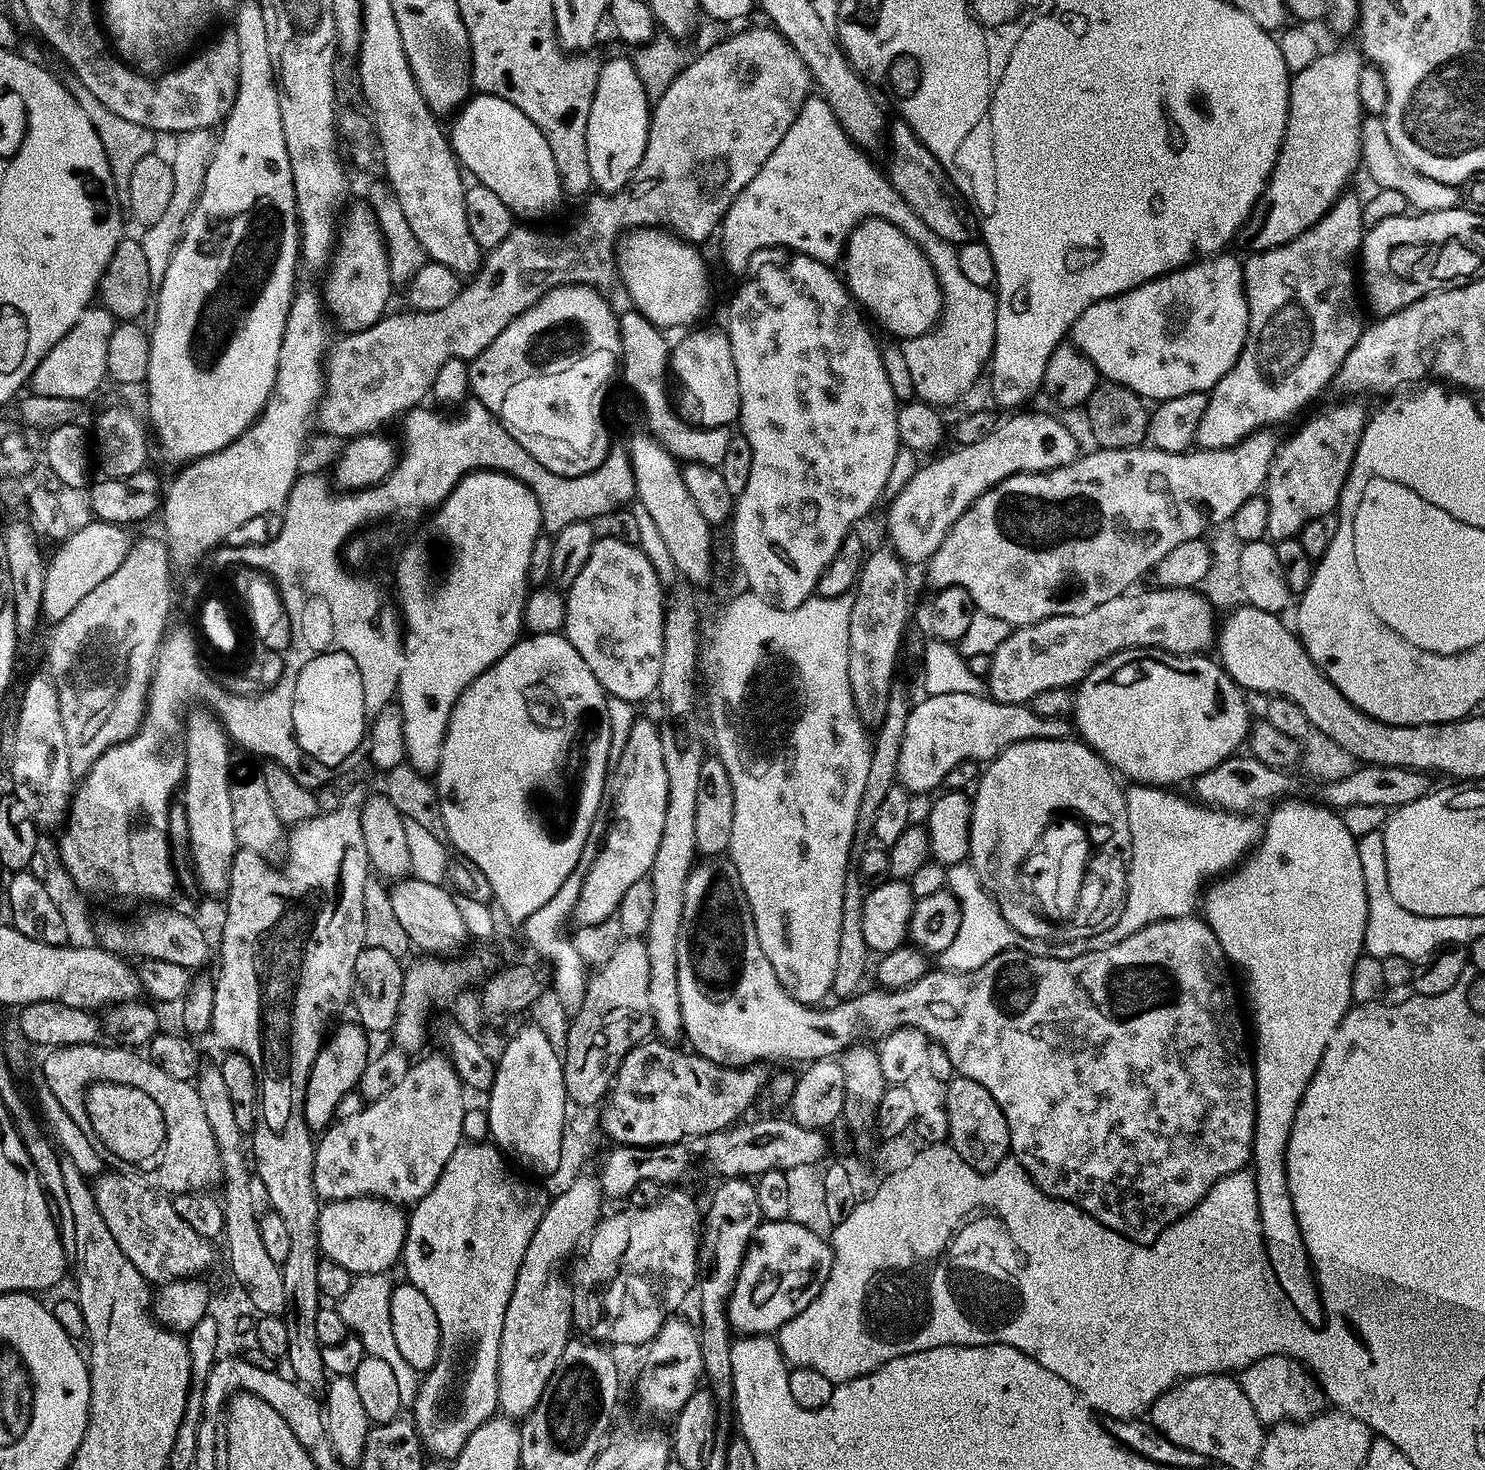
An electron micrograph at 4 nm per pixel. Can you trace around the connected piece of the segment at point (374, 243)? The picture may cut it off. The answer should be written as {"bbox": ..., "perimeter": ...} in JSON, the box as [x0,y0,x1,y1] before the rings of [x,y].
{"bbox":[322,203,392,333],"perimeter":[[[367,203],[356,204],[352,209],[347,209],[348,217],[339,225],[338,243],[330,257],[326,273],[328,277],[324,280],[322,287],[322,303],[329,313],[338,323],[344,327],[345,333],[357,332],[363,328],[368,328],[371,324],[377,324],[389,311],[388,299],[392,296],[392,272],[388,269],[390,259],[384,246],[383,234],[380,233],[379,226],[376,224],[375,214]]]}

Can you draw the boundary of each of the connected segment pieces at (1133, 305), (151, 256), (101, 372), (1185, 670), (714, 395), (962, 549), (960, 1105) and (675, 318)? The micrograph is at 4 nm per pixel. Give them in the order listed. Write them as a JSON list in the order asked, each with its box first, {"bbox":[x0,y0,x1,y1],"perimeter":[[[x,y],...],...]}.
[{"bbox":[1070,254,1248,402],"perimeter":[[[1217,254],[1215,256],[1201,258],[1188,264],[1185,268],[1180,268],[1177,272],[1168,272],[1164,276],[1154,278],[1142,286],[1130,289],[1129,292],[1123,292],[1117,296],[1111,296],[1110,298],[1099,300],[1090,306],[1086,306],[1086,310],[1082,310],[1082,314],[1074,322],[1070,333],[1071,343],[1075,344],[1077,350],[1086,358],[1090,358],[1090,362],[1096,367],[1097,373],[1105,381],[1112,381],[1128,387],[1145,401],[1159,402],[1161,400],[1169,400],[1170,398],[1178,398],[1182,394],[1211,392],[1213,386],[1234,366],[1234,362],[1242,350],[1244,339],[1248,333],[1248,303],[1246,302],[1246,294],[1244,293],[1244,266],[1239,259],[1236,261],[1234,257],[1228,255]]]},{"bbox":[139,134,217,296],"perimeter":[[[184,134],[177,140],[180,141],[174,148],[174,156],[170,158],[174,174],[173,197],[170,198],[165,213],[158,218],[158,221],[147,225],[143,229],[144,234],[139,237],[142,250],[145,251],[146,263],[149,265],[150,288],[154,296],[161,290],[162,279],[166,276],[166,269],[173,256],[173,250],[176,249],[177,242],[180,240],[185,220],[200,197],[202,186],[205,184],[206,170],[209,169],[213,158],[217,137],[212,134]]]},{"bbox":[31,306,115,399],"perimeter":[[[90,306],[32,372],[31,393],[40,397],[87,399],[107,377],[106,351],[115,325],[115,317],[109,310]]]},{"bbox":[1070,648,1250,786],"perimeter":[[[1125,648],[1123,652],[1115,652],[1110,658],[1100,661],[1084,675],[1083,680],[1074,688],[1070,716],[1074,721],[1079,739],[1088,747],[1093,748],[1121,777],[1129,776],[1132,782],[1149,786],[1176,786],[1172,784],[1180,784],[1183,780],[1192,782],[1204,772],[1218,767],[1229,757],[1235,757],[1241,751],[1239,748],[1242,748],[1247,741],[1250,731],[1248,704],[1244,701],[1245,693],[1240,685],[1228,677],[1228,671],[1224,669],[1223,664],[1217,662],[1213,657],[1212,661],[1210,657],[1211,655],[1208,654],[1175,656],[1173,652],[1163,652],[1161,648]]]},{"bbox":[670,331,740,428],"perimeter":[[[723,331],[694,332],[681,338],[670,352],[670,368],[684,383],[700,411],[699,423],[705,428],[726,428],[735,425],[740,418],[740,391],[738,370],[734,370],[734,354]]]},{"bbox":[927,430,1278,626],"perimeter":[[[1261,430],[1241,440],[1231,448],[1200,448],[1187,452],[1167,452],[1161,448],[1139,446],[1132,448],[1106,449],[1097,447],[1094,452],[1081,455],[1072,464],[1055,468],[1049,472],[1019,472],[993,488],[987,488],[971,506],[961,514],[958,522],[946,534],[942,546],[927,561],[928,580],[933,589],[956,585],[964,587],[973,599],[975,607],[986,614],[994,614],[994,618],[1002,618],[1002,622],[1013,626],[1035,624],[1051,616],[1069,616],[1070,614],[1086,614],[1086,610],[1094,610],[1094,606],[1102,606],[1102,602],[1110,602],[1110,598],[1125,595],[1133,587],[1135,580],[1151,573],[1156,565],[1163,562],[1166,554],[1175,552],[1179,544],[1201,539],[1208,524],[1227,525],[1232,516],[1251,496],[1261,495],[1268,482],[1268,471],[1278,449],[1278,439],[1272,430]]]},{"bbox":[942,1075,1011,1172],"perimeter":[[[955,1075],[945,1090],[942,1106],[947,1110],[950,1146],[972,1169],[993,1172],[1011,1153],[1010,1130],[1002,1108],[984,1086],[965,1076]]]},{"bbox":[617,227,710,330],"perimeter":[[[659,227],[637,228],[621,239],[617,249],[617,273],[635,311],[661,330],[691,327],[710,304],[710,274],[693,244]]]}]

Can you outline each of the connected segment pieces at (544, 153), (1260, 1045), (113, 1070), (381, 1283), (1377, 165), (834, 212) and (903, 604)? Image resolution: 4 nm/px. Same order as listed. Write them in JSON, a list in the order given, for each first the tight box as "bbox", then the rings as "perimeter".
[{"bbox":[448,92,564,219],"perimeter":[[[480,92],[464,102],[455,113],[452,122],[448,137],[457,161],[467,173],[471,172],[474,176],[472,178],[477,183],[497,194],[498,198],[511,210],[513,217],[517,219],[540,218],[550,213],[560,198],[563,198],[564,191],[561,187],[557,163],[554,162],[553,151],[550,150],[549,143],[546,142],[542,132],[516,106],[506,102],[505,99]]]},{"bbox":[1202,798,1368,1294],"perimeter":[[[1293,798],[1285,799],[1283,802],[1277,803],[1275,807],[1271,809],[1272,813],[1268,816],[1268,824],[1263,825],[1262,828],[1262,839],[1255,845],[1254,851],[1233,871],[1231,874],[1224,874],[1215,881],[1216,884],[1212,889],[1205,891],[1202,896],[1202,912],[1204,908],[1204,913],[1202,913],[1202,919],[1205,924],[1210,926],[1210,930],[1214,930],[1214,934],[1218,938],[1218,942],[1222,946],[1225,956],[1228,957],[1229,961],[1233,965],[1236,964],[1238,967],[1244,971],[1244,984],[1248,987],[1248,1004],[1252,1007],[1252,1020],[1250,1016],[1250,1024],[1256,1027],[1256,1036],[1254,1032],[1254,1067],[1256,1070],[1256,1121],[1254,1122],[1254,1138],[1252,1139],[1252,1158],[1250,1161],[1251,1171],[1254,1173],[1256,1178],[1256,1193],[1258,1194],[1258,1218],[1260,1219],[1260,1229],[1262,1230],[1262,1238],[1264,1239],[1264,1249],[1268,1255],[1268,1261],[1270,1266],[1274,1270],[1275,1277],[1278,1278],[1278,1286],[1282,1286],[1282,1290],[1289,1294],[1297,1294],[1296,1292],[1312,1292],[1317,1291],[1316,1287],[1316,1277],[1315,1272],[1312,1269],[1312,1263],[1308,1258],[1308,1251],[1306,1250],[1306,1242],[1302,1238],[1302,1230],[1300,1229],[1300,1217],[1294,1214],[1294,1204],[1292,1202],[1292,1187],[1288,1185],[1288,1175],[1286,1174],[1286,1150],[1288,1149],[1291,1134],[1292,1134],[1292,1122],[1296,1117],[1297,1112],[1300,1109],[1300,1103],[1302,1098],[1306,1094],[1306,1086],[1310,1082],[1310,1078],[1318,1070],[1320,1065],[1320,1059],[1324,1056],[1324,1051],[1326,1046],[1330,1042],[1330,1038],[1334,1038],[1334,1034],[1338,1031],[1342,1018],[1348,1012],[1349,1008],[1353,1007],[1354,1001],[1352,999],[1352,991],[1350,990],[1350,974],[1354,970],[1354,962],[1358,962],[1358,958],[1364,952],[1364,935],[1366,934],[1366,918],[1368,917],[1368,903],[1366,902],[1366,882],[1362,878],[1362,858],[1358,858],[1358,846],[1356,845],[1357,837],[1350,834],[1350,830],[1346,830],[1344,825],[1343,815],[1337,814],[1333,809],[1325,806],[1323,803],[1315,802],[1316,804],[1311,804],[1308,800],[1292,800]]]},{"bbox":[43,1042,221,1194],"perimeter":[[[104,1042],[62,1046],[45,1051],[43,1056],[43,1087],[67,1112],[71,1113],[76,1108],[74,1117],[79,1129],[86,1133],[91,1133],[92,1127],[84,1109],[84,1093],[91,1085],[102,1083],[134,1086],[134,1090],[142,1090],[142,1094],[150,1094],[150,1098],[158,1102],[158,1110],[162,1110],[164,1119],[164,1146],[158,1156],[160,1165],[143,1173],[142,1179],[146,1186],[165,1194],[179,1194],[199,1193],[201,1190],[211,1189],[208,1188],[211,1184],[221,1183],[218,1146],[193,1081],[173,1078],[166,1074],[166,1070],[162,1070],[162,1066],[139,1051],[123,1046],[109,1046]]]},{"bbox":[335,1273,421,1406],"perimeter":[[[385,1273],[358,1274],[351,1281],[348,1292],[337,1301],[335,1310],[340,1313],[349,1331],[361,1340],[365,1355],[383,1359],[393,1368],[398,1381],[398,1398],[401,1405],[411,1406],[416,1402],[421,1377],[414,1370],[414,1366],[410,1366],[410,1362],[406,1362],[406,1358],[402,1358],[402,1354],[396,1352],[389,1310],[390,1294],[394,1284],[388,1278]]]},{"bbox":[1360,119,1462,212],"perimeter":[[[1365,119],[1360,125],[1360,141],[1362,150],[1360,158],[1363,171],[1368,171],[1368,176],[1380,188],[1388,192],[1397,192],[1408,204],[1413,204],[1416,212],[1437,212],[1438,210],[1450,210],[1457,207],[1462,200],[1462,192],[1455,184],[1446,182],[1434,182],[1434,178],[1426,178],[1426,174],[1418,174],[1418,170],[1410,167],[1398,153],[1394,146],[1390,146],[1390,138],[1386,136],[1386,126],[1383,119]]]},{"bbox":[722,95,996,406],"perimeter":[[[809,95],[800,107],[798,118],[794,118],[794,122],[790,126],[790,130],[786,130],[786,134],[782,138],[782,142],[778,142],[778,146],[774,150],[774,154],[770,154],[770,158],[766,158],[766,162],[762,166],[762,170],[758,174],[754,174],[754,178],[749,184],[741,190],[732,201],[728,208],[727,214],[722,221],[722,233],[724,232],[724,260],[728,263],[728,268],[732,272],[740,272],[752,260],[755,252],[760,252],[763,248],[792,248],[793,253],[809,256],[815,260],[820,260],[823,264],[832,266],[841,259],[842,253],[848,242],[848,235],[856,229],[857,224],[862,220],[867,220],[869,216],[876,216],[879,220],[889,220],[894,226],[898,226],[898,230],[902,230],[902,234],[906,234],[919,248],[922,254],[926,254],[926,258],[930,262],[930,266],[934,270],[934,274],[940,283],[940,293],[944,295],[944,310],[940,313],[938,326],[932,331],[916,336],[912,340],[903,341],[904,357],[906,358],[906,366],[910,370],[910,378],[914,378],[914,390],[916,396],[923,400],[925,404],[933,406],[941,406],[940,404],[952,404],[955,400],[960,400],[972,388],[972,383],[980,376],[980,371],[985,371],[986,365],[992,359],[992,347],[994,346],[994,338],[996,337],[996,293],[991,287],[983,288],[980,284],[975,284],[970,277],[964,273],[964,268],[960,265],[960,256],[957,245],[946,242],[938,234],[934,234],[934,230],[930,230],[930,226],[926,226],[926,222],[922,222],[922,218],[918,218],[918,214],[914,214],[914,210],[910,210],[910,206],[900,197],[898,190],[894,190],[894,186],[888,181],[887,175],[883,171],[880,172],[867,160],[865,153],[852,143],[852,139],[842,130],[842,126],[837,122],[834,110],[830,110],[828,101],[819,95]]]},{"bbox":[848,548,910,726],"perimeter":[[[884,548],[878,549],[877,552],[869,551],[865,555],[854,591],[851,593],[854,606],[850,606],[848,635],[850,690],[856,713],[868,726],[878,726],[883,721],[887,699],[890,698],[894,683],[892,675],[896,672],[896,659],[899,658],[900,652],[902,656],[902,643],[910,628],[909,569],[895,552]]]}]

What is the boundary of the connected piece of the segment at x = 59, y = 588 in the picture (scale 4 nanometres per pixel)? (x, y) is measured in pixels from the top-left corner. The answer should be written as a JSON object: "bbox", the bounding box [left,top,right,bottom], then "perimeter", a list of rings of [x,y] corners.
{"bbox":[40,519,134,622],"perimeter":[[[89,519],[89,524],[81,528],[73,527],[65,540],[59,541],[56,553],[52,560],[47,561],[44,569],[44,585],[42,586],[42,600],[40,610],[43,619],[51,622],[59,622],[86,598],[86,594],[97,591],[102,582],[118,570],[126,558],[126,554],[132,549],[134,536],[123,524],[111,524],[105,520]]]}

